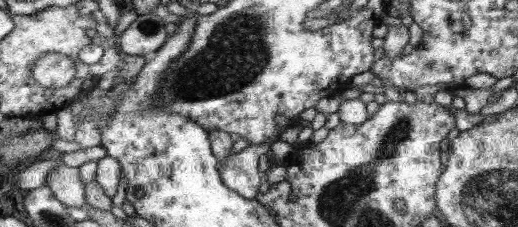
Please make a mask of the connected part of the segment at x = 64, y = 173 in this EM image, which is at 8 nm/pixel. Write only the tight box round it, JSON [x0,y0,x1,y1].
[46,163,87,209]

